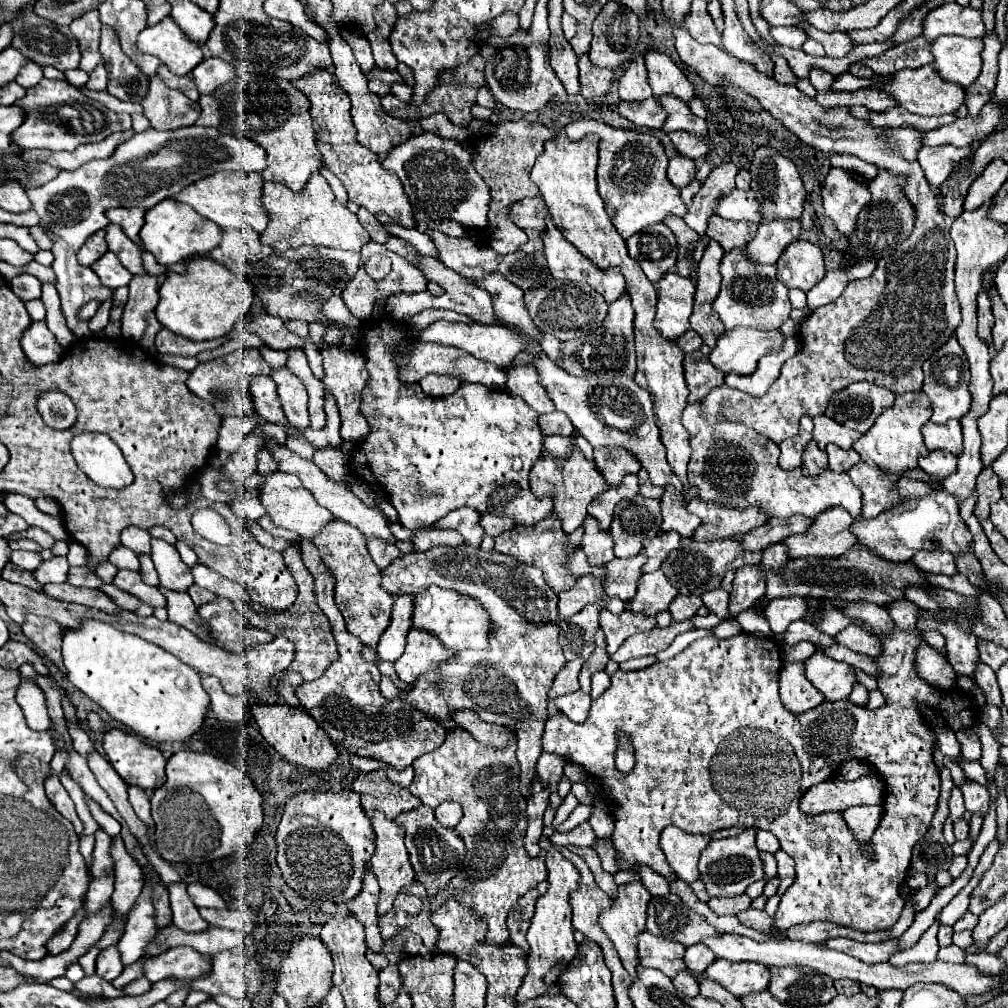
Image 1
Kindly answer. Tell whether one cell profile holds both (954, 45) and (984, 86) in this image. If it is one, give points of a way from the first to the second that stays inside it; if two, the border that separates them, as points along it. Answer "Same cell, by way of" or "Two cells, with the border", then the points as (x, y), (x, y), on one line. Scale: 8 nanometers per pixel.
Two cells, with the border (965, 89), (978, 79), (978, 76), (982, 71), (982, 52), (984, 49), (983, 37)

